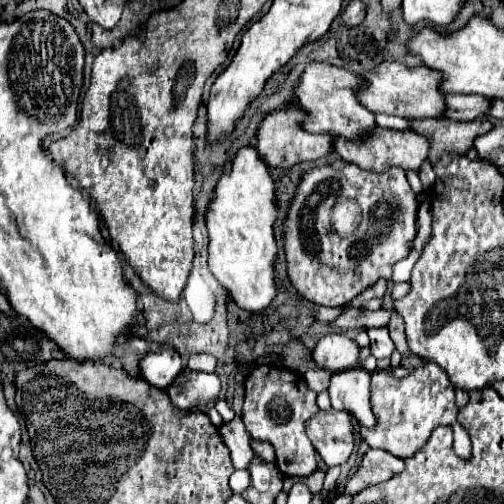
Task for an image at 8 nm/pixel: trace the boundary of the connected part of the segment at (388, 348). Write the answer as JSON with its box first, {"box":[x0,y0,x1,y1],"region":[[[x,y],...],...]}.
{"box":[366,326,394,360],"region":[[[382,326],[382,328],[366,328],[366,332],[368,332],[368,338],[370,338],[370,352],[378,360],[386,358],[386,356],[392,356],[394,342],[392,342],[386,326]]]}

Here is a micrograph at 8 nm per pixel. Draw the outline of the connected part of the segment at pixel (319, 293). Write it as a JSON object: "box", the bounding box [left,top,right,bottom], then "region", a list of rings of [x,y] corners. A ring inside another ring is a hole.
{"box":[282,160,418,308],"region":[[[334,160],[324,166],[314,166],[312,170],[308,170],[302,176],[298,190],[290,202],[288,212],[286,212],[284,226],[282,226],[286,270],[288,270],[288,278],[290,278],[292,286],[300,294],[304,294],[306,298],[310,298],[312,302],[316,302],[320,306],[336,308],[336,306],[348,304],[364,288],[376,284],[380,278],[388,280],[392,276],[392,266],[410,254],[408,244],[416,236],[416,214],[418,214],[416,194],[410,188],[402,168],[390,168],[386,172],[376,174],[372,170],[362,170],[346,160]],[[336,196],[340,196],[338,200],[352,198],[362,208],[362,222],[360,222],[358,230],[346,238],[342,238],[334,232],[332,222],[328,218],[332,212],[332,206],[336,202]]]}

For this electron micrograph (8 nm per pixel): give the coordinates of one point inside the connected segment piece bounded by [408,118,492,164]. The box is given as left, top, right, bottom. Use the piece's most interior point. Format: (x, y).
(443, 134)

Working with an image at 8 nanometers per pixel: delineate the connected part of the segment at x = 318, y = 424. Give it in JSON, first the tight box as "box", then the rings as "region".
{"box":[306,410,354,468],"region":[[[320,410],[306,424],[306,434],[328,468],[344,464],[354,450],[354,418],[346,410]]]}

